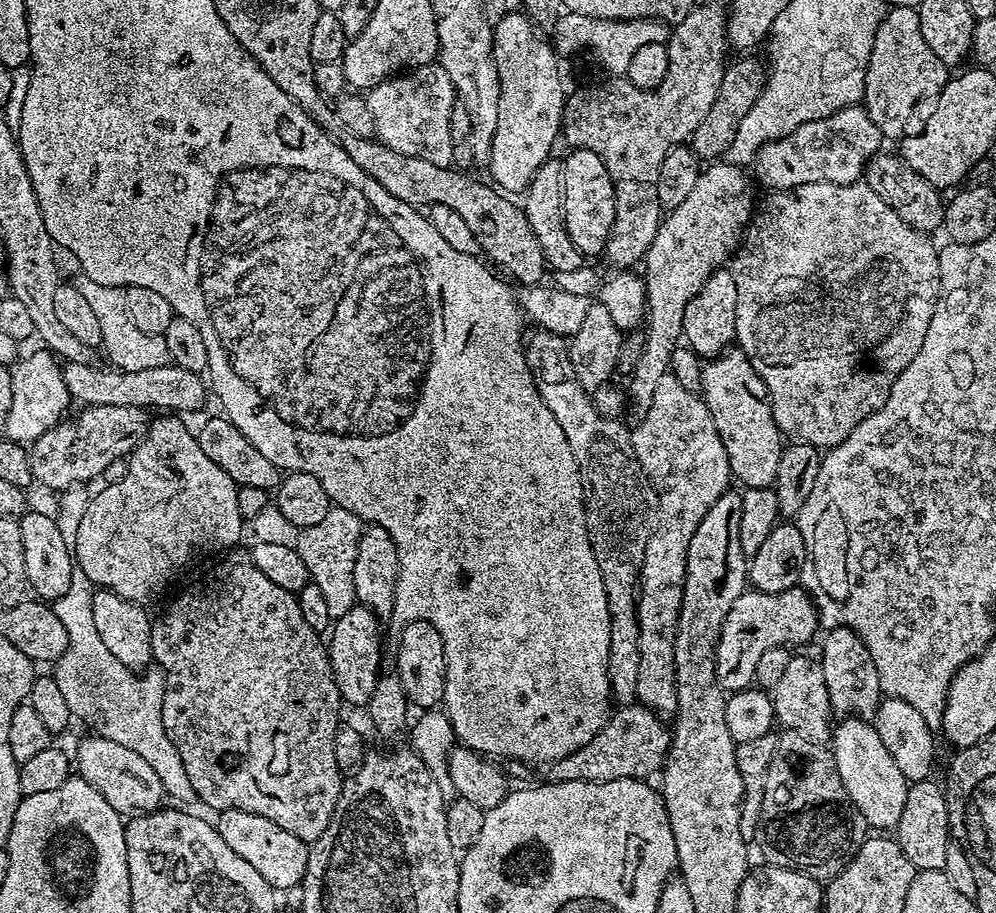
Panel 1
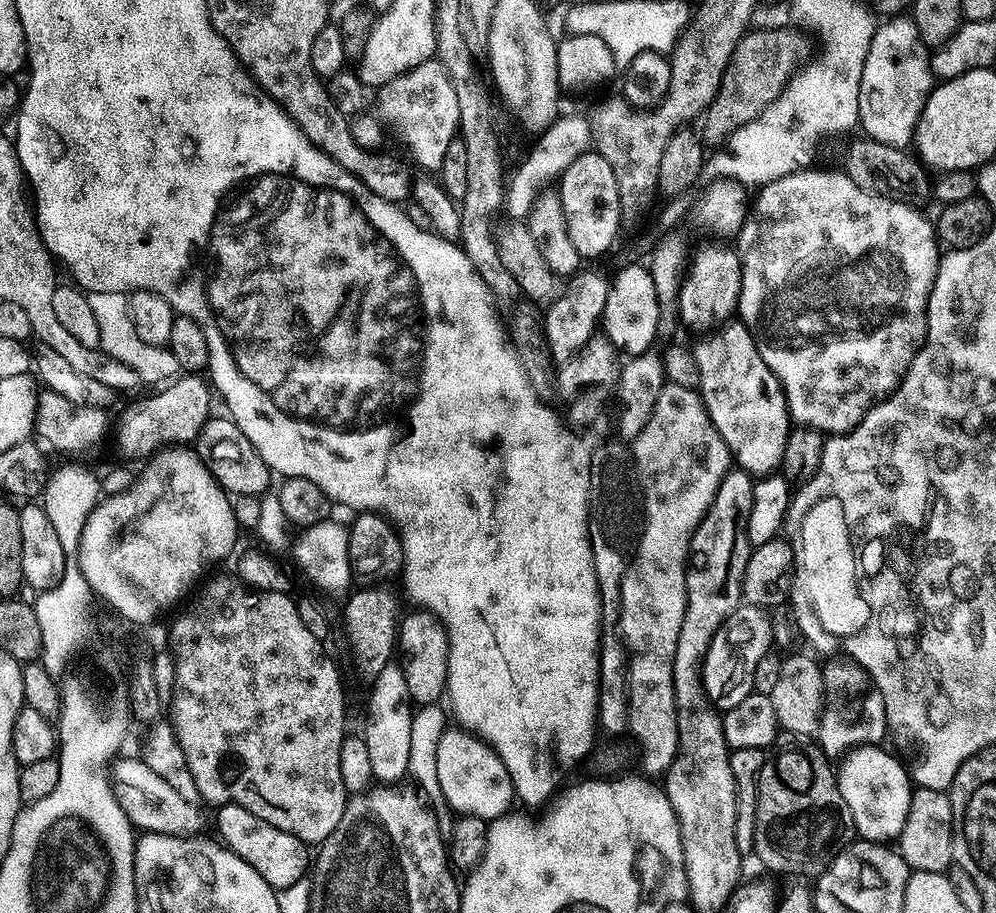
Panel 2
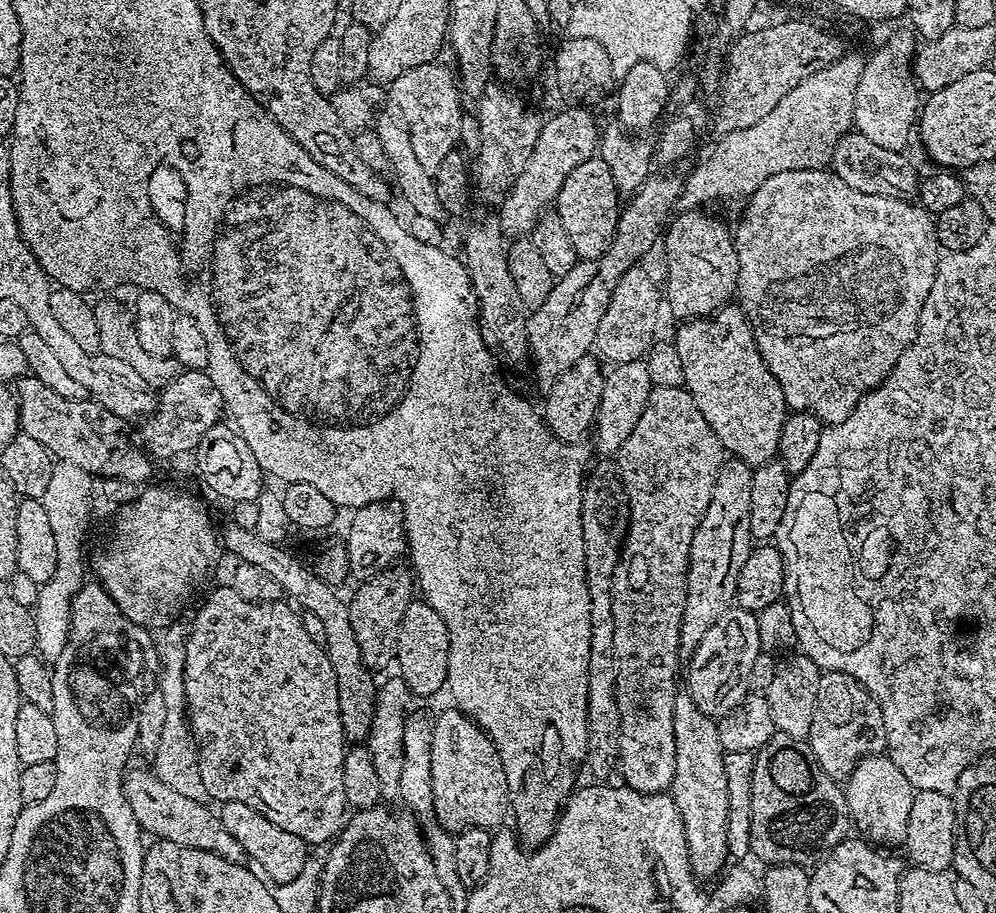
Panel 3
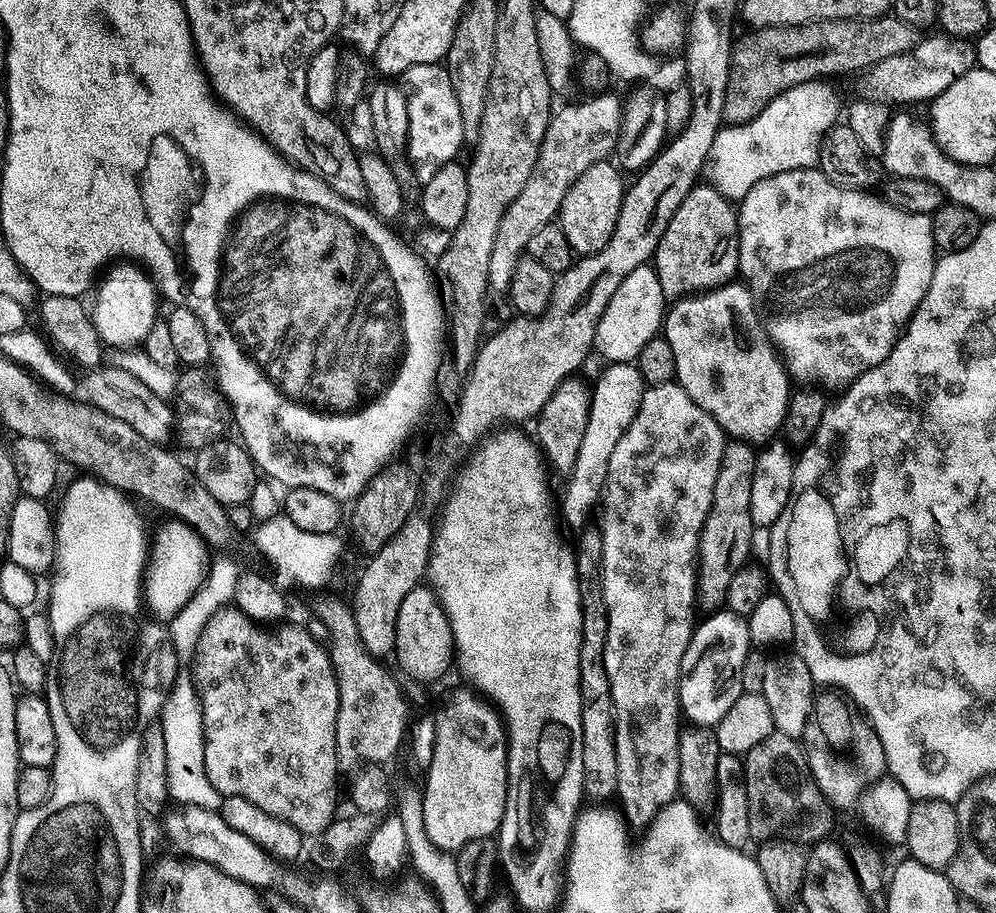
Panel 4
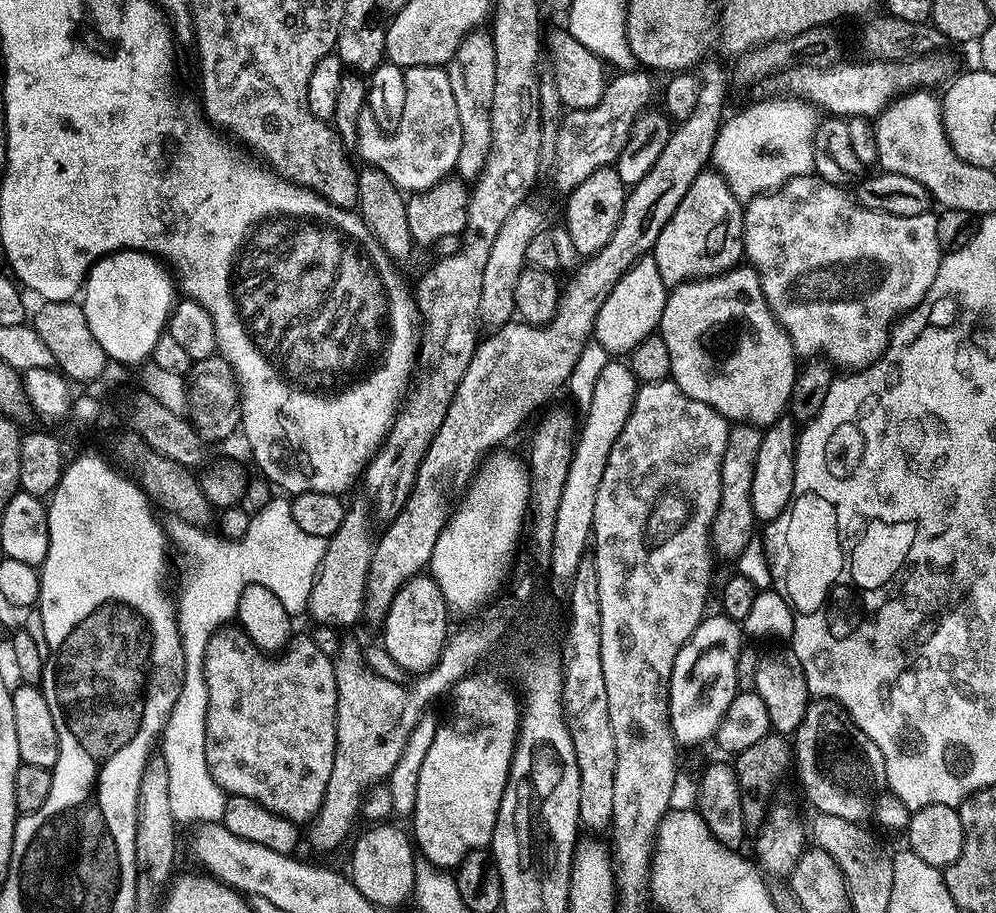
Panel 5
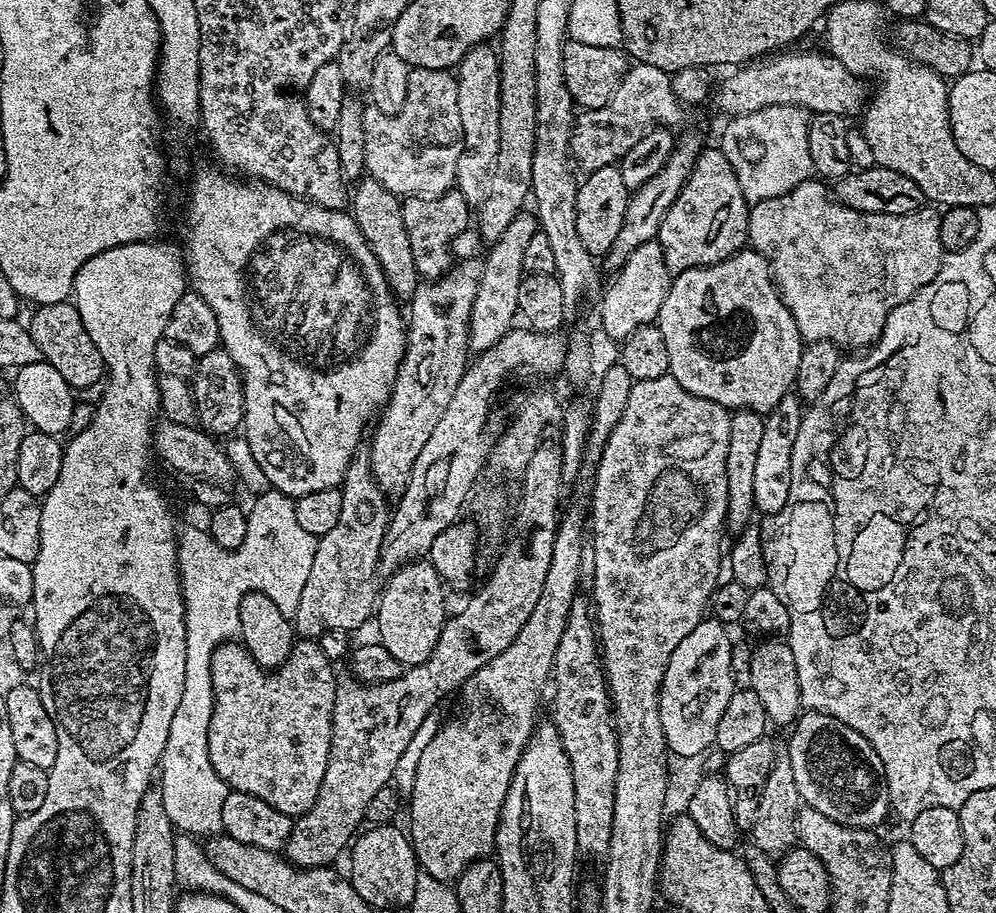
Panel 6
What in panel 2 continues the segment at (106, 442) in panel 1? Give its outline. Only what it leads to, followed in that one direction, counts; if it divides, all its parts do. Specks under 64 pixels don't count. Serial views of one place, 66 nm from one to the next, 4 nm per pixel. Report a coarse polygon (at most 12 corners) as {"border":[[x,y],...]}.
{"border":[[203,375],[134,401],[115,417],[116,448],[143,461],[184,446],[210,418]]}

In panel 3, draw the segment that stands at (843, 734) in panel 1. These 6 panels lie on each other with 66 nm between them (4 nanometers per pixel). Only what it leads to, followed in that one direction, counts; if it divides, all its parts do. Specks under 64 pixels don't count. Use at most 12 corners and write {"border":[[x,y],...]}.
{"border":[[884,754],[845,781],[849,817],[869,843],[901,847],[915,789]]}

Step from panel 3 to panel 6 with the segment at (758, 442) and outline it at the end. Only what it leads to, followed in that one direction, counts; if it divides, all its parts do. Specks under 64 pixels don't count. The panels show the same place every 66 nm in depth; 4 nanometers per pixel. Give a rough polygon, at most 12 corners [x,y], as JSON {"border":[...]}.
{"border":[[762,254],[679,273],[658,317],[670,375],[767,414],[800,331]]}

